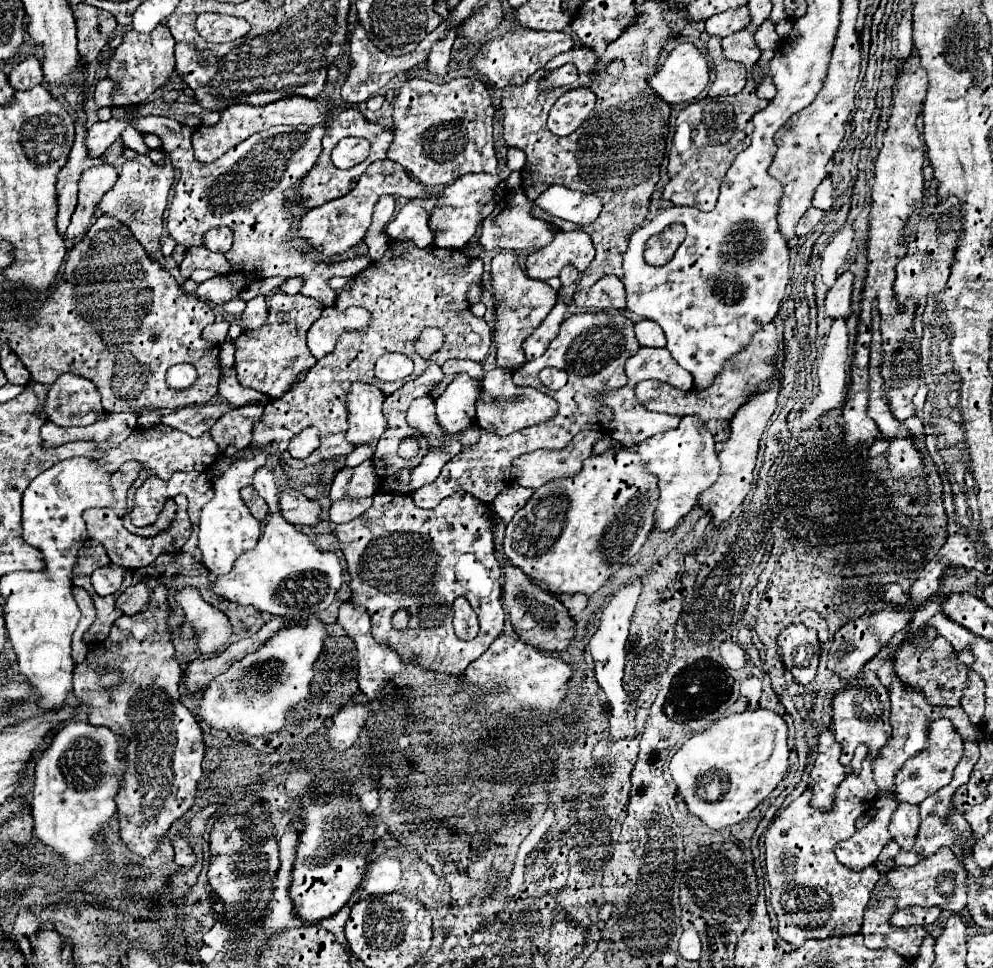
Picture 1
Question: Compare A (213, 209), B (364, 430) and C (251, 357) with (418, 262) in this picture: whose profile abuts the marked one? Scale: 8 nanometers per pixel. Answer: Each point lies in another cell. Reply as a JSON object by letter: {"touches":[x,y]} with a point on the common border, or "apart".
{"A":{"touches":[361,270]},"B":{"touches":[347,408]},"C":{"touches":[281,396]}}

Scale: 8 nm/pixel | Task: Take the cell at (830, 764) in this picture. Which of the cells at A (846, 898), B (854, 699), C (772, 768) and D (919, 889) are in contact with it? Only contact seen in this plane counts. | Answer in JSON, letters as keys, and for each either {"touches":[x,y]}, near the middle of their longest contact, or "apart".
{"A":{"touches":[833,800]},"B":{"touches":[840,748]},"C":"apart","D":"apart"}

